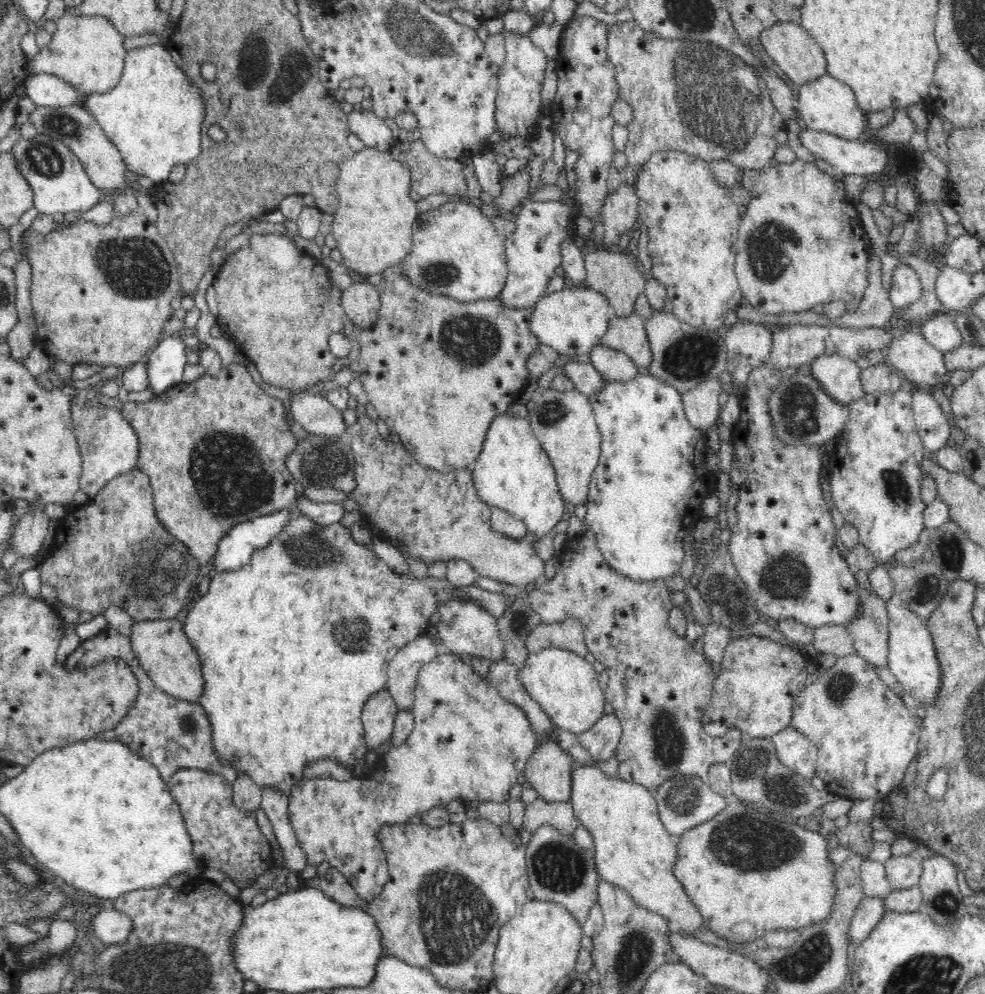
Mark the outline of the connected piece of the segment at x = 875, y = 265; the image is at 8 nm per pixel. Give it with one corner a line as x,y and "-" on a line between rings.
868,254
868,284
855,311
847,311
838,317
840,326
852,328
888,327
898,310
892,301
892,295
882,284
882,262
880,256

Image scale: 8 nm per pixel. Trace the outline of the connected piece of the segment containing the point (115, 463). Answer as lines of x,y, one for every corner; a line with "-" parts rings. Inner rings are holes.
106,402
106,414
100,418
98,424
94,422
88,430
78,426
78,430
74,432
80,434
77,443
83,461
79,488
90,498
104,488
108,481
137,466
139,439
135,428
127,422
127,419
119,412
119,408

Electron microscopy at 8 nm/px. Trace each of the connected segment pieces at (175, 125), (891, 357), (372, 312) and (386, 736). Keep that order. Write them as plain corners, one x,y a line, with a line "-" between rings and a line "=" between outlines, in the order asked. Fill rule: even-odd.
157,43
127,50
124,71
116,86
104,94
87,95
84,107
120,151
127,170
146,176
156,184
167,180
172,166
186,165
200,156
200,144
202,144
200,130
206,107
200,97
200,87
196,87
172,60
169,46
=
908,331
890,342
884,352
886,363
904,374
904,378
920,385
921,389
934,389
946,384
949,375
944,363
944,353
932,346
920,332
=
368,282
353,283
343,290
341,306
359,330
371,327
378,320
381,307
379,290
=
386,689
376,692
364,702
361,719
366,747
376,750
380,745
389,743
398,711
394,697

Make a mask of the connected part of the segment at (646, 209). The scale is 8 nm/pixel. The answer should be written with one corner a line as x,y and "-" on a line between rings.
656,151
637,170
634,183
636,197
640,197
639,218
647,228
647,249
652,267
647,275
666,286
666,298
672,302
674,315
690,326
723,331
723,316
742,301
743,296
736,278
736,250
739,224
739,205
732,199
729,189
717,184
700,157
689,152

